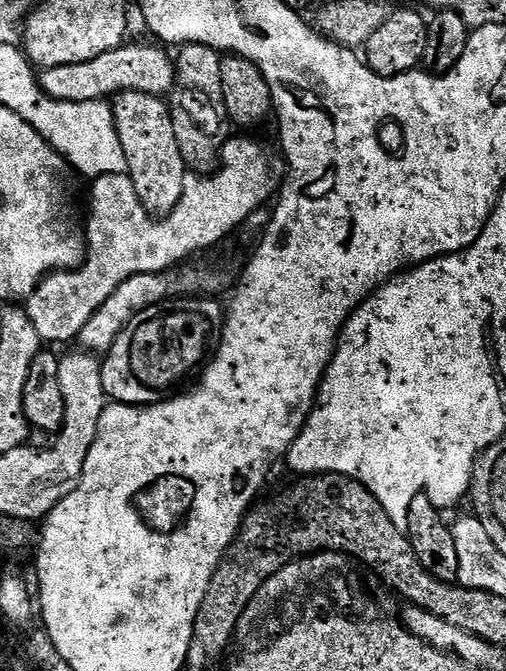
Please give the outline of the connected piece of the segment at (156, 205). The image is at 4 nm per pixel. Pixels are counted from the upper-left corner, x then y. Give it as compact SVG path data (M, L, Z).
M121 92L111 101L111 106L118 136L122 142L122 150L126 154L128 163L126 175L134 182L134 190L147 212L157 218L167 216L174 210L174 206L178 206L178 202L182 198L186 175L182 150L178 150L178 137L174 134L174 118L171 107L161 97L138 92Z

